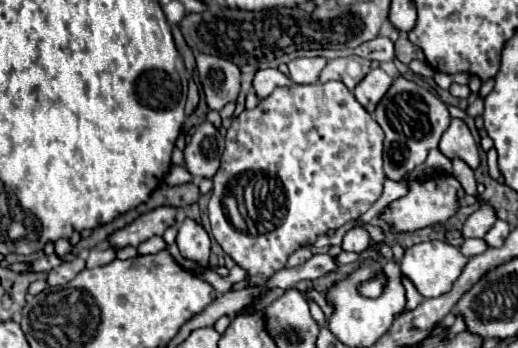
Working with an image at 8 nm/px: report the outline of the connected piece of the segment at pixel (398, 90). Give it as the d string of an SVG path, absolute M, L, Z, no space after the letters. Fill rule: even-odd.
M397 76L383 96L383 100L377 104L377 110L373 112L375 122L385 132L385 148L383 148L383 172L387 178L401 182L407 174L411 174L417 166L421 166L427 160L427 154L437 148L441 134L449 128L451 116L447 106L431 94L427 88Z

